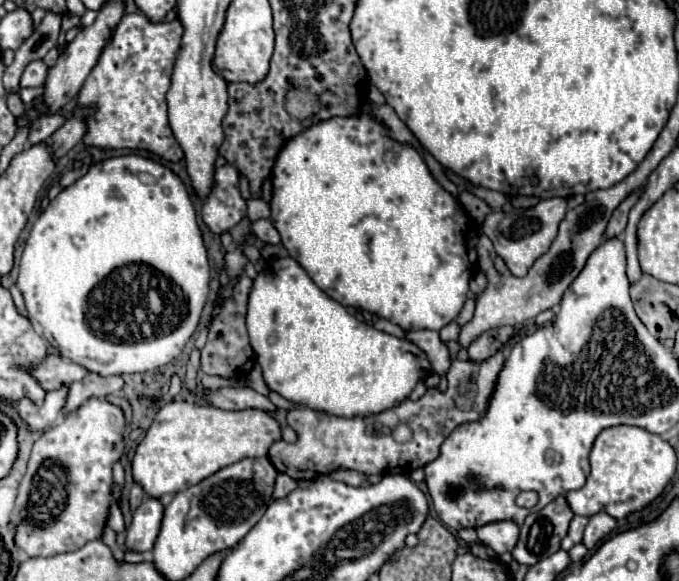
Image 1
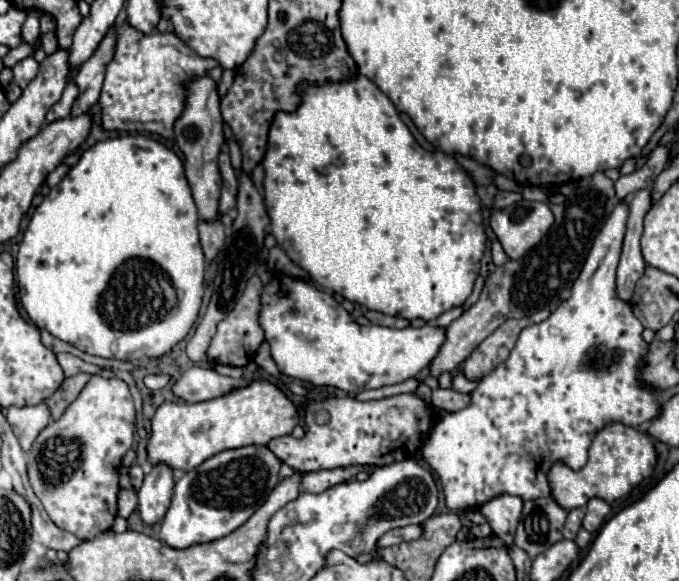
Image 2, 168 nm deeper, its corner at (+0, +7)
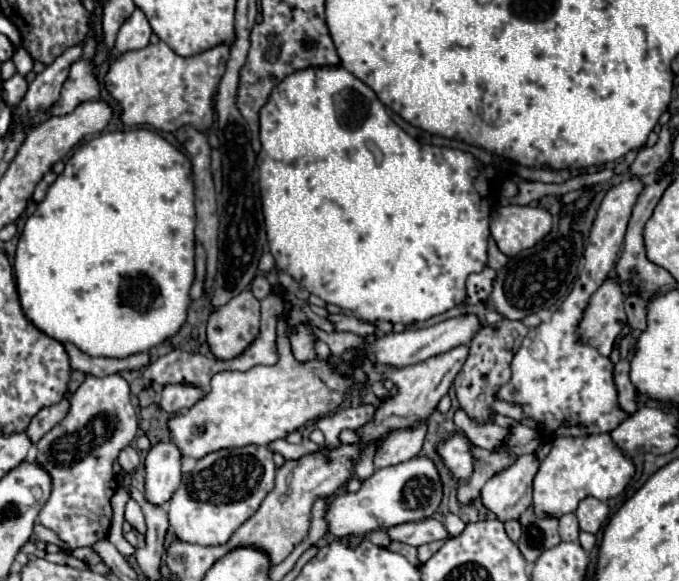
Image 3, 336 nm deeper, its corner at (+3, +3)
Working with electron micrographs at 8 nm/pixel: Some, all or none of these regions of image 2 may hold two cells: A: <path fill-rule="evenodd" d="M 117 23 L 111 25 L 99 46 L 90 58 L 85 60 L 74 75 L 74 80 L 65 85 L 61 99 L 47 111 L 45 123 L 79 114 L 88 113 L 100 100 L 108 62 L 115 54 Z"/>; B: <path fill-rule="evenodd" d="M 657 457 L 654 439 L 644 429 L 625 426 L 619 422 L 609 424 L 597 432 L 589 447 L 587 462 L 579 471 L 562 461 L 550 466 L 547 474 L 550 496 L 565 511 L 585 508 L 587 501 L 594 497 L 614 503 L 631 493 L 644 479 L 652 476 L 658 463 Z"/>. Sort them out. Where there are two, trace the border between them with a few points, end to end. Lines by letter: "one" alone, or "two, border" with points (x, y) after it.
A: two, border (73, 81), (78, 88), (78, 94), (70, 115)
B: one

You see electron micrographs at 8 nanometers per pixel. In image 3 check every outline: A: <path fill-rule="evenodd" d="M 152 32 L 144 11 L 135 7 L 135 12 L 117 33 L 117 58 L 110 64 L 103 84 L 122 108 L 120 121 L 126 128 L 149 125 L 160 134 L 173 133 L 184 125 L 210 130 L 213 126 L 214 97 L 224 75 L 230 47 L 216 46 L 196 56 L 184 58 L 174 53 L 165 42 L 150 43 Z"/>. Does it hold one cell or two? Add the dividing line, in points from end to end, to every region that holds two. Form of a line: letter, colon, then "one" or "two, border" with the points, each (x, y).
A: two, border (149, 43), (141, 48), (129, 49), (117, 54)

